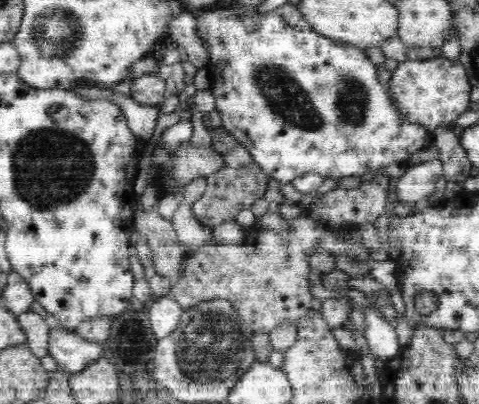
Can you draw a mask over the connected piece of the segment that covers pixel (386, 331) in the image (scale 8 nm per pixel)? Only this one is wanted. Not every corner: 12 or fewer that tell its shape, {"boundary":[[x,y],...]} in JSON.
{"boundary":[[376,309],[365,311],[371,355],[384,364],[398,353],[393,327]]}

